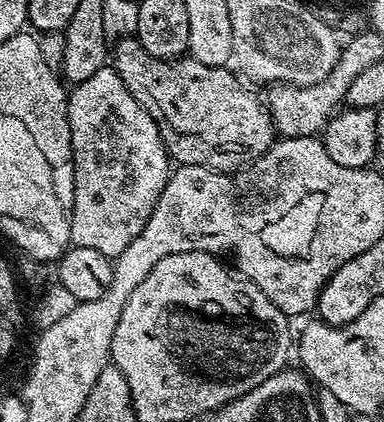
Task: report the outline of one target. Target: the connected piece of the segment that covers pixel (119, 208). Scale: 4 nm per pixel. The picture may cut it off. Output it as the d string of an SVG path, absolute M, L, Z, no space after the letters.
M113 66L96 70L96 74L92 74L92 78L84 78L84 82L75 84L69 89L66 117L70 127L70 145L74 155L74 209L72 210L72 222L70 223L71 245L76 248L100 250L100 254L117 258L120 254L124 254L124 250L128 250L128 246L132 246L134 239L142 233L152 210L156 206L156 202L160 198L160 194L164 190L164 186L170 180L172 171L170 155L166 153L166 147L160 138L158 123L148 114L148 110L144 110L144 106L140 106L140 102L136 102L136 98L132 98L132 94L128 94L128 86L124 86L120 74Z

